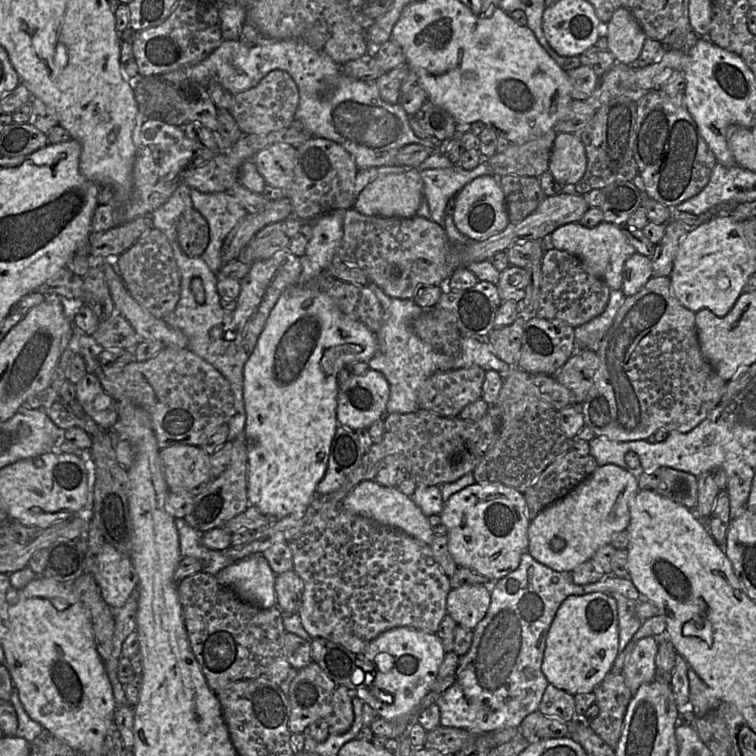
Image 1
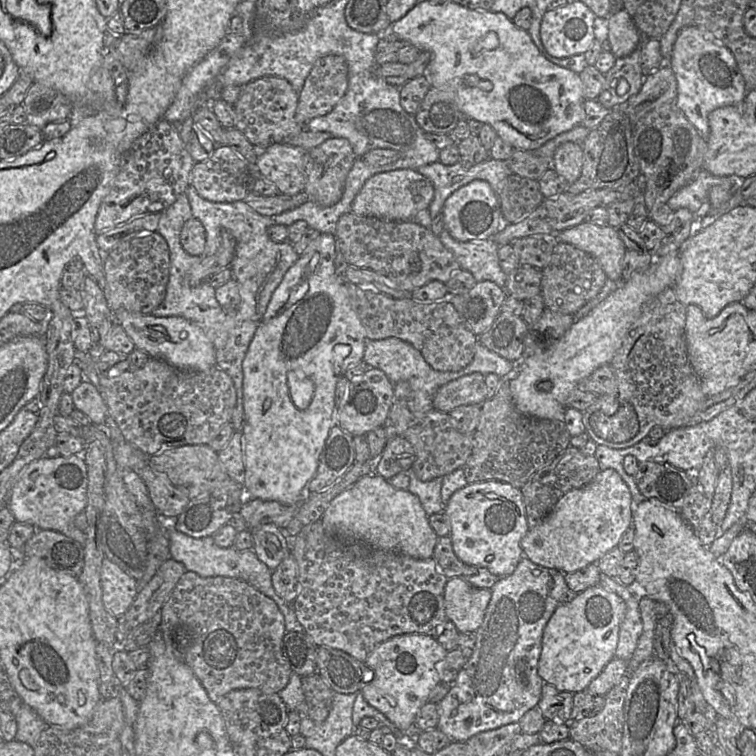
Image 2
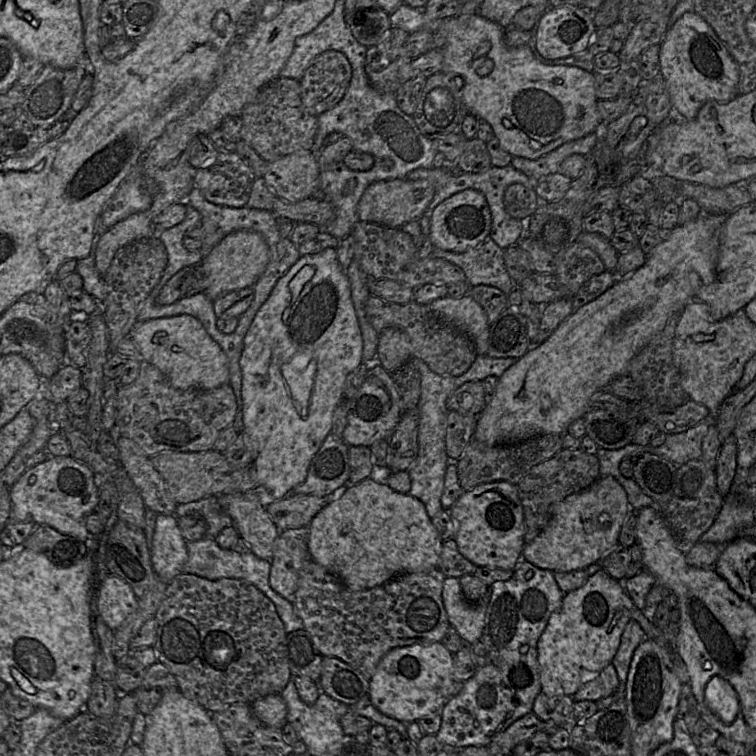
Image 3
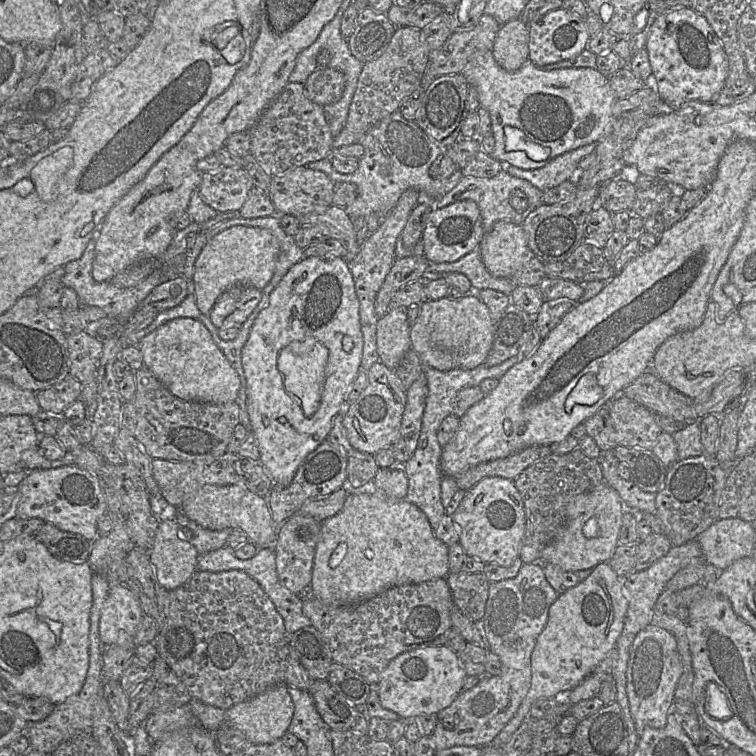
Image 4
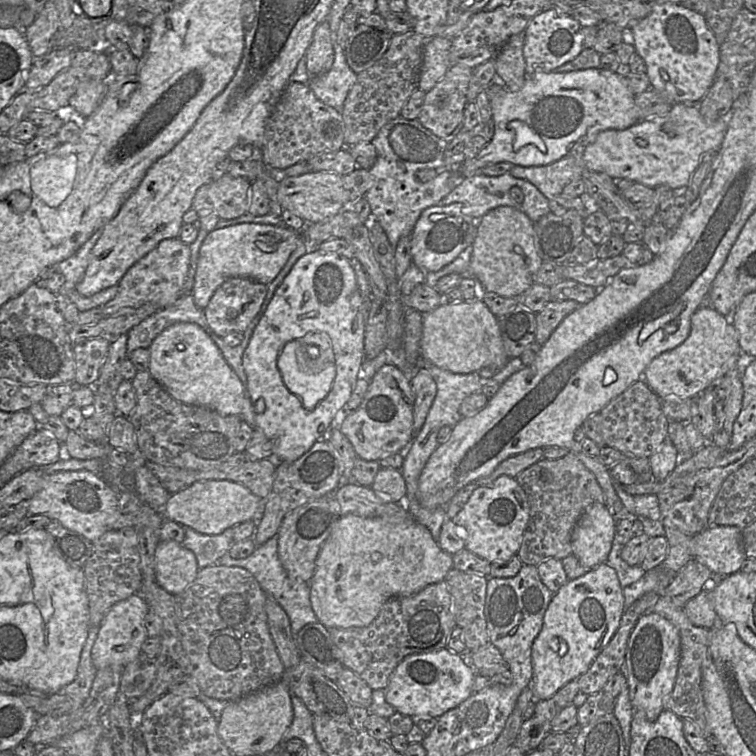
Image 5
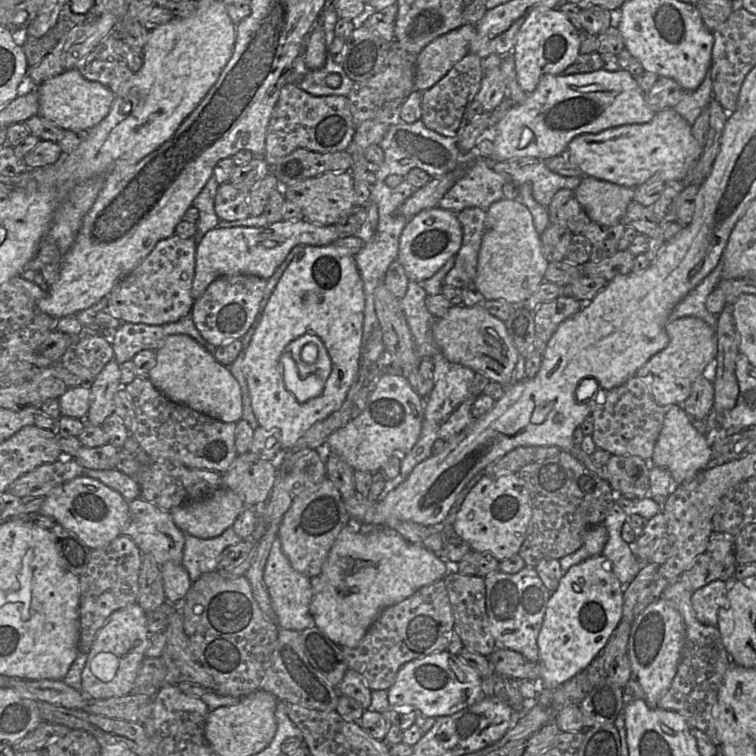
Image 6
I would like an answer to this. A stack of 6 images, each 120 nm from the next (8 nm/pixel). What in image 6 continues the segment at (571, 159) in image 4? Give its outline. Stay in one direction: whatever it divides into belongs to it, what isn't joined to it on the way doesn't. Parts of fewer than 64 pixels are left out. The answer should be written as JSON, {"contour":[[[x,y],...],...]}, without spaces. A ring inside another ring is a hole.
{"contour":[[[529,160],[521,162],[520,167],[510,176],[515,186],[530,183],[533,198],[542,206],[548,207],[553,196],[562,188],[575,190],[581,181],[580,177],[562,176],[549,170],[544,161]]]}

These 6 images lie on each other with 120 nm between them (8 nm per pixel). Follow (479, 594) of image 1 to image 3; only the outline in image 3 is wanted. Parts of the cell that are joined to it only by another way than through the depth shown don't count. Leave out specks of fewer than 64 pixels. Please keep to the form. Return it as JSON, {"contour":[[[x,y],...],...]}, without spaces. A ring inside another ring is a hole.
{"contour":[[[445,577],[442,600],[448,621],[465,644],[473,644],[480,640],[489,599],[488,590],[479,602],[470,603],[463,595],[459,578]]]}

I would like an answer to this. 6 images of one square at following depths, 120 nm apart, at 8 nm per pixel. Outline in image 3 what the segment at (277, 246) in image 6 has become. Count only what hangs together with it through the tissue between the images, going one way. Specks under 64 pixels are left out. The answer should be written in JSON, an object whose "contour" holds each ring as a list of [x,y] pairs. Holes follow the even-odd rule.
{"contour":[[[238,230],[225,236],[201,261],[206,296],[215,301],[227,293],[253,287],[266,270],[270,258],[264,237],[253,230]]]}

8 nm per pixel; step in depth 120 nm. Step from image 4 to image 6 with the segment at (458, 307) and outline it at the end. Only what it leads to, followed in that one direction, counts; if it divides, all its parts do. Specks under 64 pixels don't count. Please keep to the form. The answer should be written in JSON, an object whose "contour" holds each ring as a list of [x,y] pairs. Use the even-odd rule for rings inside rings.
{"contour":[[[483,304],[473,307],[452,305],[444,317],[435,320],[432,336],[448,361],[468,367],[503,386],[512,384],[519,353],[504,322],[491,315]]]}

